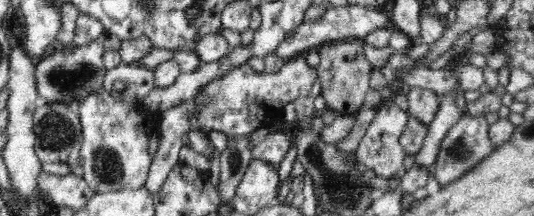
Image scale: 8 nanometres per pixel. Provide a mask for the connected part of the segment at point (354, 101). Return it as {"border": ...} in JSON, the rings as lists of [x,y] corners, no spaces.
{"border":[[[357,39],[353,43],[334,43],[318,47],[320,62],[316,67],[317,79],[321,83],[321,95],[326,100],[326,107],[344,116],[353,116],[362,109],[364,97],[368,93],[368,80],[373,66],[364,55],[364,40]]]}

